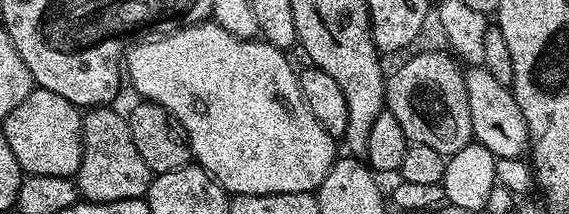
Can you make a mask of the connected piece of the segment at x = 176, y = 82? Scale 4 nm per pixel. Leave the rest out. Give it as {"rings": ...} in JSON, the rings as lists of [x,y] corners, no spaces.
{"rings":[[[214,20],[197,22],[193,26],[184,26],[181,30],[174,30],[172,34],[163,34],[152,40],[141,40],[130,45],[124,59],[123,70],[127,75],[127,82],[141,93],[140,97],[147,102],[159,104],[175,119],[176,125],[183,131],[184,137],[189,143],[189,153],[195,159],[196,165],[202,166],[220,186],[230,195],[235,194],[313,194],[323,184],[327,172],[332,168],[339,151],[336,150],[335,140],[311,116],[311,108],[307,108],[305,97],[301,91],[298,71],[293,71],[289,63],[290,55],[277,46],[271,45],[256,37],[241,39],[239,36],[231,35]]]}

